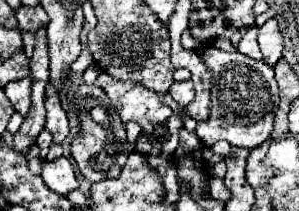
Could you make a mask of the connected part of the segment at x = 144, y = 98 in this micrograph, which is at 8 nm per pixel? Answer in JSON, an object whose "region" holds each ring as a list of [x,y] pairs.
{"region":[[[101,73],[95,81],[109,95],[119,117],[127,121],[137,121],[145,133],[153,133],[153,125],[157,121],[165,123],[171,115],[171,107],[167,107],[159,93],[147,89],[133,81],[117,81],[107,73]]]}

